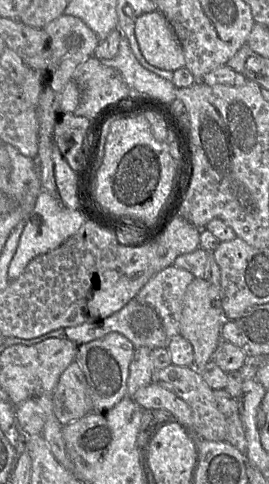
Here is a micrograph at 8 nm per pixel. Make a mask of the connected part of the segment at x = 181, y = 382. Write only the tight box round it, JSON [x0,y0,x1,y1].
[152,364,227,441]

